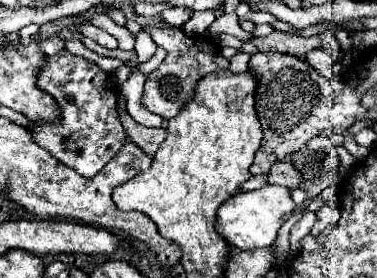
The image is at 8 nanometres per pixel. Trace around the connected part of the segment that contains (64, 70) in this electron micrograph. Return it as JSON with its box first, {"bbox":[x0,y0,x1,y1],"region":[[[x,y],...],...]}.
{"bbox":[31,53,127,177],"region":[[[63,53],[49,59],[49,63],[39,75],[39,87],[43,91],[49,91],[57,99],[57,103],[63,107],[61,109],[63,119],[59,125],[53,125],[53,127],[35,123],[31,133],[37,145],[47,149],[61,163],[73,167],[83,177],[97,175],[127,141],[125,129],[117,113],[119,87],[117,87],[115,75],[105,73],[99,65],[83,57]]]}

